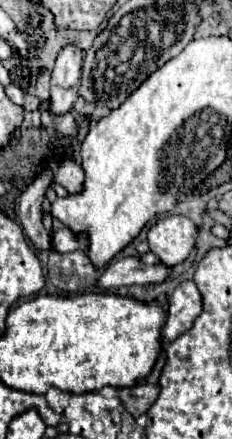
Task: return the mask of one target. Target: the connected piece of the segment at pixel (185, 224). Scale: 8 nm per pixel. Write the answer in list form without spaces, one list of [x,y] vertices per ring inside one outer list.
[[[168,215],[148,229],[150,251],[168,267],[182,263],[194,249],[198,227],[184,215]]]

